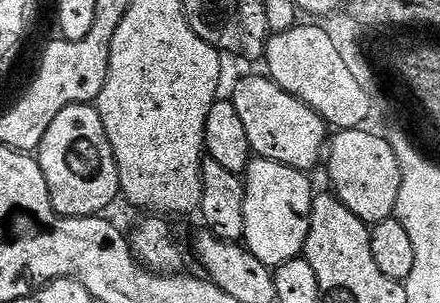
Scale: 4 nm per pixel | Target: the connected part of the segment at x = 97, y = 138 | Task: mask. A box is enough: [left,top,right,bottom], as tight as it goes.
[36,104,122,218]

